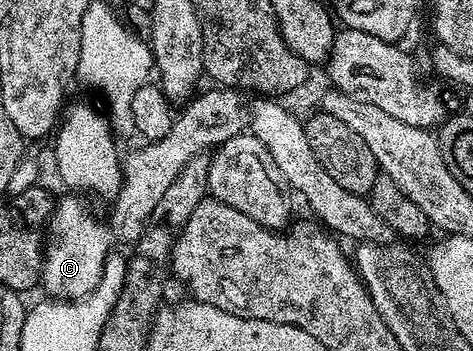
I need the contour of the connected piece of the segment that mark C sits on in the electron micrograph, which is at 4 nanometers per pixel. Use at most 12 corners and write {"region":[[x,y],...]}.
{"region":[[65,193],[53,205],[40,282],[84,299],[117,235]]}

